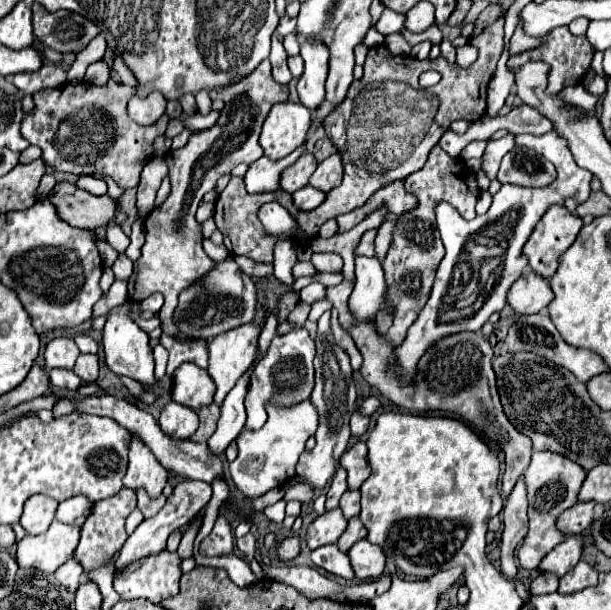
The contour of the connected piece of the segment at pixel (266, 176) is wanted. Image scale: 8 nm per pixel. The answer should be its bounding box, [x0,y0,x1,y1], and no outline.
[245,146,303,194]

